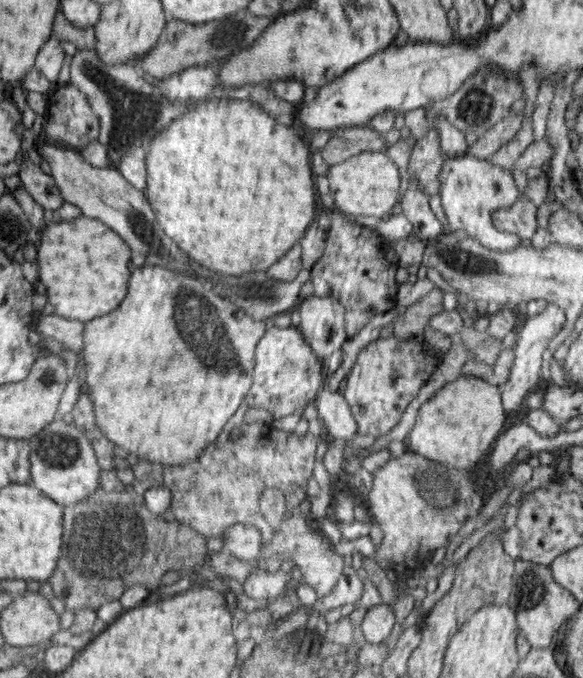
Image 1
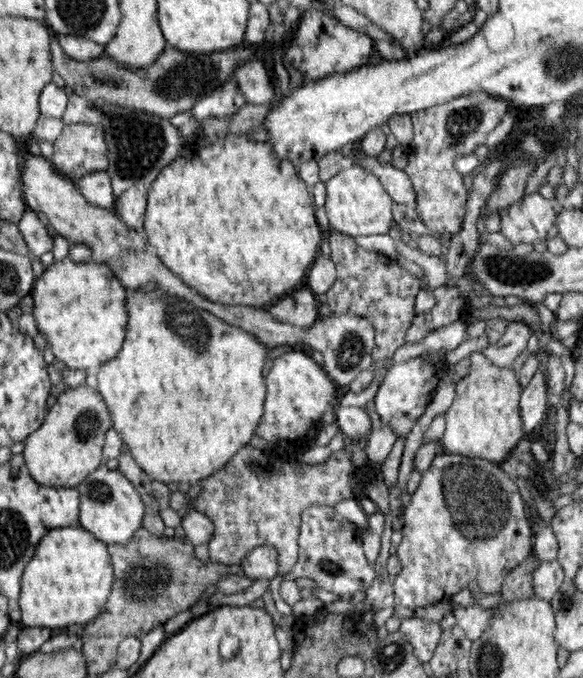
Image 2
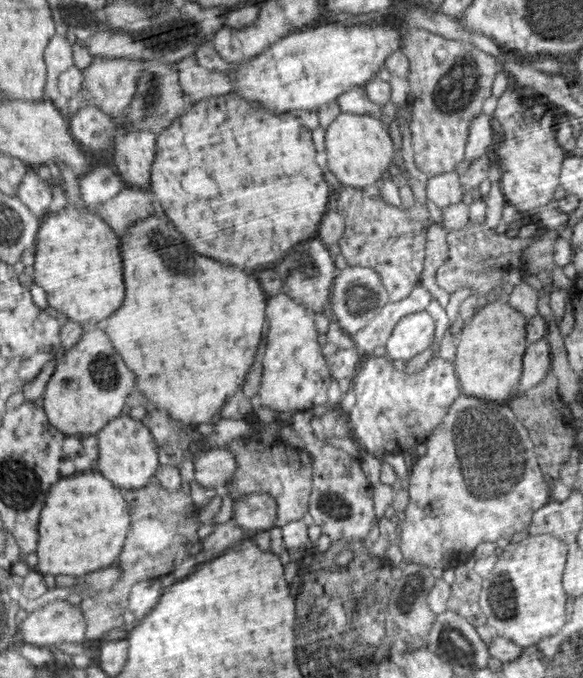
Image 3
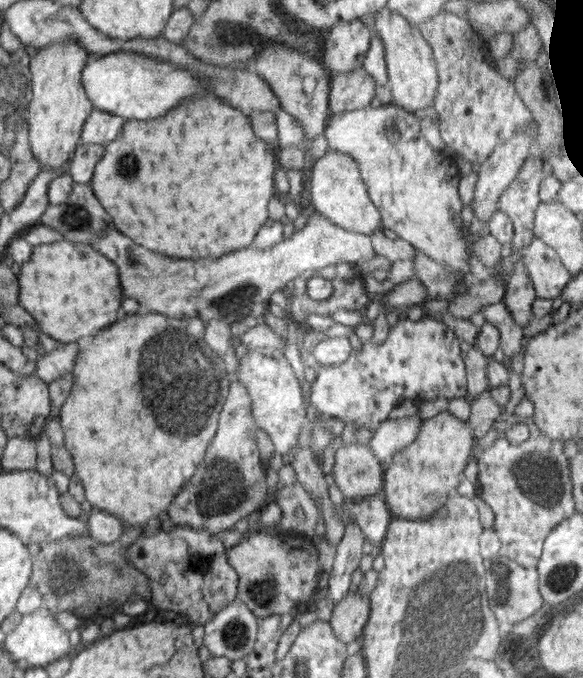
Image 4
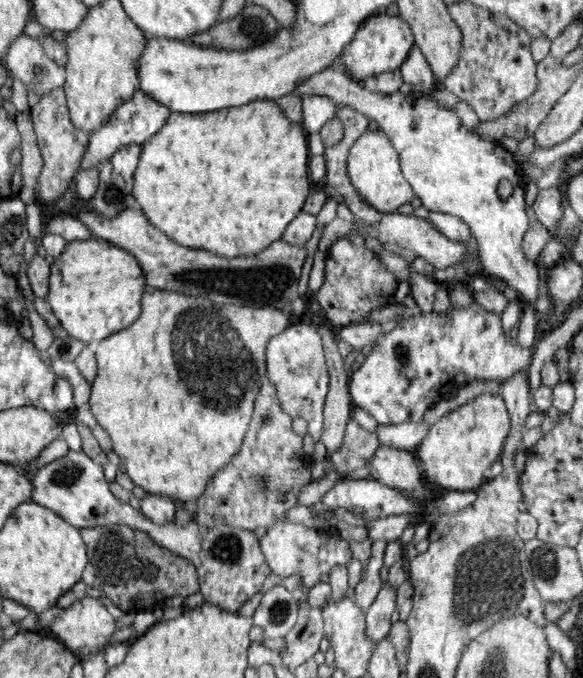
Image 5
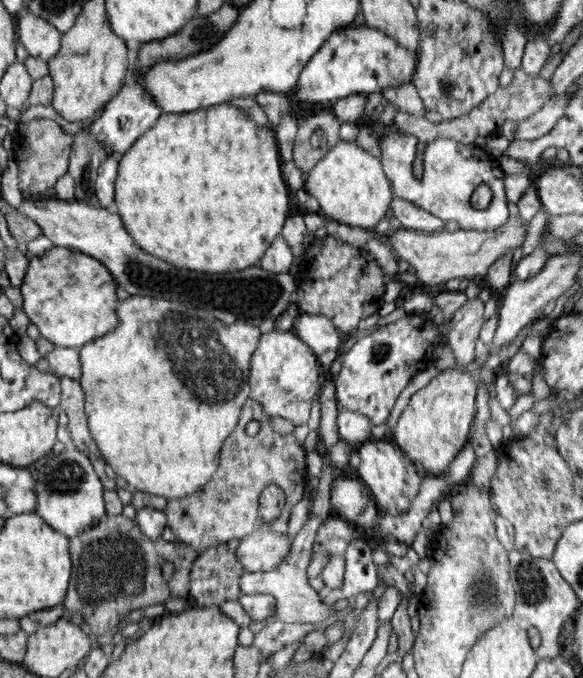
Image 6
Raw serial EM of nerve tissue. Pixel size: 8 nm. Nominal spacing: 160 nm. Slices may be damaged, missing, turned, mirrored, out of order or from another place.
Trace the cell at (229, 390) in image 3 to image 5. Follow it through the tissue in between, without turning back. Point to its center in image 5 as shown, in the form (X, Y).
(173, 387)

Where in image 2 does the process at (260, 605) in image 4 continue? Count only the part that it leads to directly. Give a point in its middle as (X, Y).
(261, 563)

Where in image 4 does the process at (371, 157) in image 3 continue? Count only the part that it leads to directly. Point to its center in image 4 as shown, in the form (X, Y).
(337, 189)

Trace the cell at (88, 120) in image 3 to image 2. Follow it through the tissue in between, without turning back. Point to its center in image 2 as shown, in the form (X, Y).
(96, 188)

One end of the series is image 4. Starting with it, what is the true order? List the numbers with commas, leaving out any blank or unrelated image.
4, 5, 6, 1, 2, 3

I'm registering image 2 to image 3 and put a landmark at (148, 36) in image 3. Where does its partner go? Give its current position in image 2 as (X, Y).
(140, 89)

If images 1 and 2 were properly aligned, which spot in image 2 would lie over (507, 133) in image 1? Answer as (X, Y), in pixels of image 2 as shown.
(512, 134)

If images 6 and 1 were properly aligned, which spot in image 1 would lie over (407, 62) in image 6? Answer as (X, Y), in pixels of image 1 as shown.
(446, 71)

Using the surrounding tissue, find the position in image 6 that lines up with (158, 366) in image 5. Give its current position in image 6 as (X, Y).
(153, 372)

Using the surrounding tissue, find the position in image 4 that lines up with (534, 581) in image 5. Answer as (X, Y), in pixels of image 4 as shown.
(491, 613)

